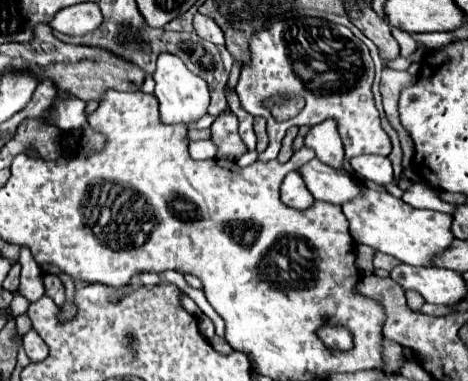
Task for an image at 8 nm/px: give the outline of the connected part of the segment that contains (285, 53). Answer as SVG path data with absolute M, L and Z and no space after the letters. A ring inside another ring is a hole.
M296 17L288 21L276 21L266 29L260 29L250 39L250 61L242 67L236 91L240 95L242 107L250 115L260 115L266 119L270 147L260 153L260 161L272 161L278 157L282 147L282 137L292 125L310 125L324 119L334 119L346 149L346 157L362 153L388 155L392 151L390 139L380 127L380 117L374 107L372 97L374 63L368 47L354 37L354 33L338 23L330 23L316 17ZM272 95L302 95L306 107L294 119L286 123L276 123L262 101Z

